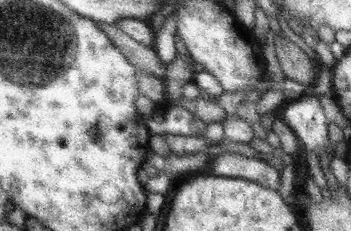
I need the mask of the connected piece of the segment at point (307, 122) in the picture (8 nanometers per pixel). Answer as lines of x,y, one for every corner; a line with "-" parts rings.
309,88
303,96
288,101
288,106
283,110
283,120
293,129
293,132
300,140
302,151
315,152
319,158
325,156
326,146
329,142
329,121
321,106
319,97
315,94
314,88

